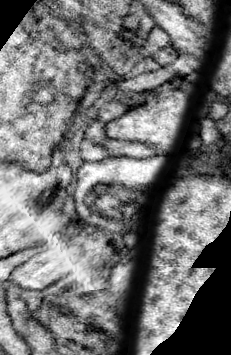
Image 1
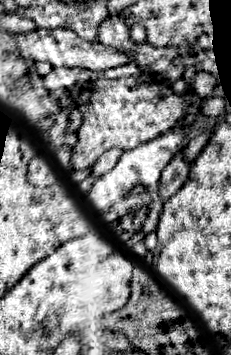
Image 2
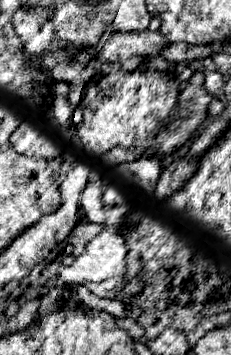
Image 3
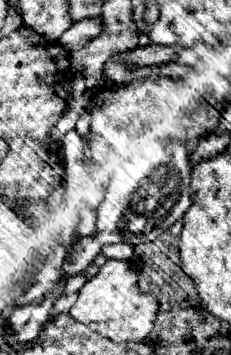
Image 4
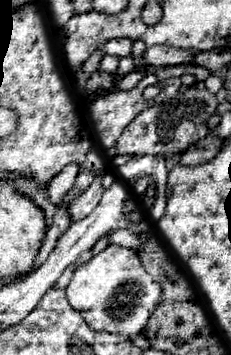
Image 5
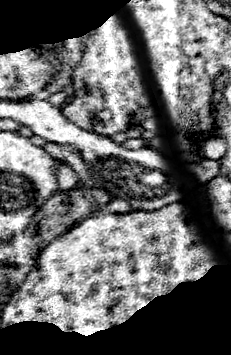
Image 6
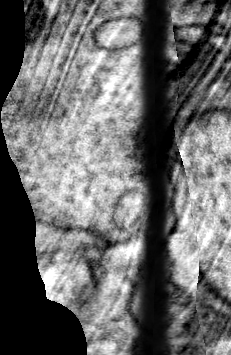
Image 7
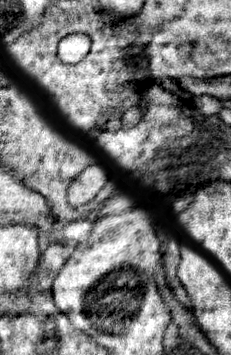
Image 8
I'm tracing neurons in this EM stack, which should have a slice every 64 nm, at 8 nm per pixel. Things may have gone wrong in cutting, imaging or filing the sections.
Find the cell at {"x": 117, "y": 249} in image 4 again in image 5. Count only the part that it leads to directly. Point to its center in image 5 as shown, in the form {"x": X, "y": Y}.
{"x": 128, "y": 239}

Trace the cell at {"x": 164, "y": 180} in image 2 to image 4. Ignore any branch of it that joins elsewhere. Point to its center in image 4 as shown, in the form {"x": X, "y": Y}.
{"x": 215, "y": 144}

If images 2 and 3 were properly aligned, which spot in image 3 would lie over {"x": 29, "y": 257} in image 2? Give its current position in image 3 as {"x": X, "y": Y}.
{"x": 18, "y": 216}

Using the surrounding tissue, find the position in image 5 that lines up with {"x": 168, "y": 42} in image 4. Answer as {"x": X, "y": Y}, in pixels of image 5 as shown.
{"x": 165, "y": 42}

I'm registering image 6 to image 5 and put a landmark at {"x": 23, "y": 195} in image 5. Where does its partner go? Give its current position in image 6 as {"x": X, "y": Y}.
{"x": 75, "y": 60}

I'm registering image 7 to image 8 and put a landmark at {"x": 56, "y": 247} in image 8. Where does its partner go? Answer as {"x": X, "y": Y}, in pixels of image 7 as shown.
{"x": 118, "y": 271}

